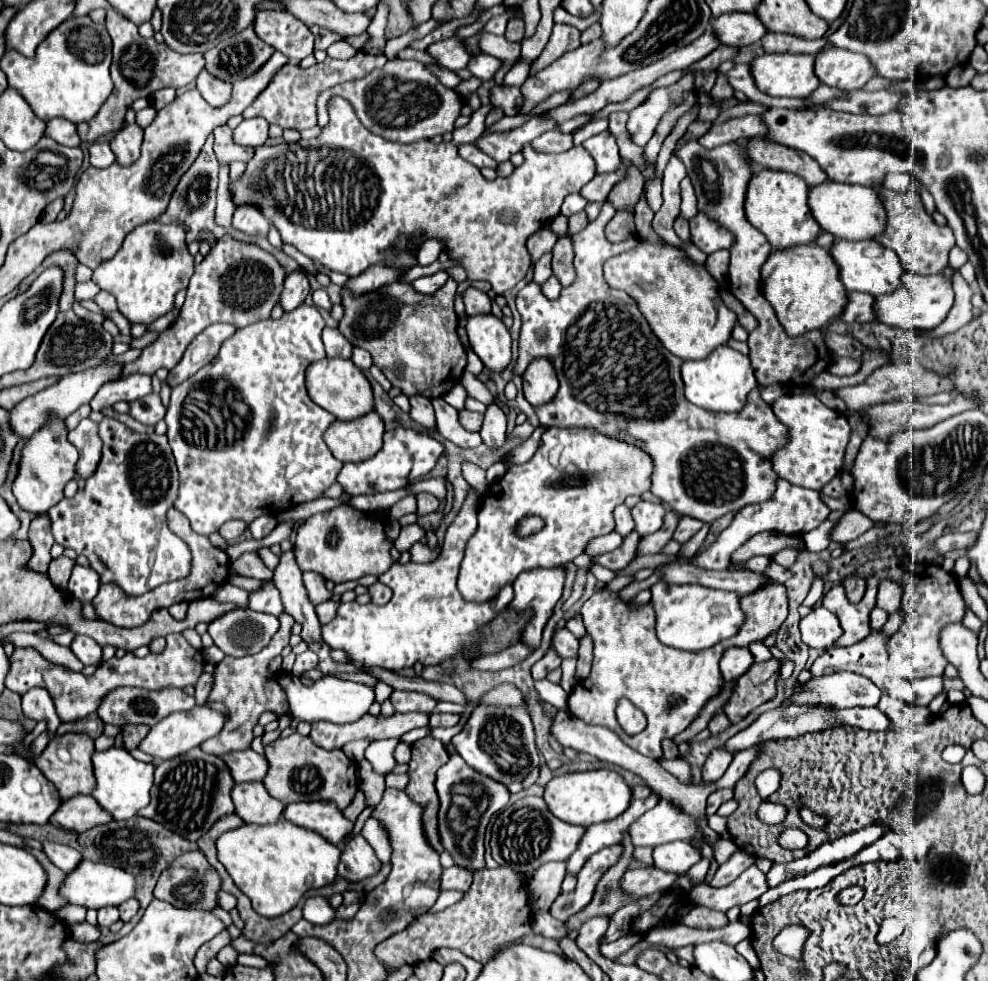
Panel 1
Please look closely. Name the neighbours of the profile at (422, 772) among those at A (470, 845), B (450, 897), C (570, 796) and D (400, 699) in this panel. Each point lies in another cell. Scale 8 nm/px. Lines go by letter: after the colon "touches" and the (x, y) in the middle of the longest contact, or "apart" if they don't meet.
A: touches (438, 804)
B: apart
C: apart
D: apart

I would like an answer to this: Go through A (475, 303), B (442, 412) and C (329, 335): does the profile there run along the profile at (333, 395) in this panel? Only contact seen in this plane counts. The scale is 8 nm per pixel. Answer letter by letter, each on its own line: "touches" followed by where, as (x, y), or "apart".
A: apart
B: apart
C: touches (337, 356)

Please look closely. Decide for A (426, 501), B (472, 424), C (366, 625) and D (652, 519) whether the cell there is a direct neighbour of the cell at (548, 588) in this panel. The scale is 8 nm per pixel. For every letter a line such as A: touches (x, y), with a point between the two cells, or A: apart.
A: apart
B: apart
C: touches (513, 594)
D: apart

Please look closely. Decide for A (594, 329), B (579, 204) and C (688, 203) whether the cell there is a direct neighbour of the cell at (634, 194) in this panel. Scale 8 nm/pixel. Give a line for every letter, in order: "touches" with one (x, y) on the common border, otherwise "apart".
A: touches (612, 204)
B: apart
C: apart

